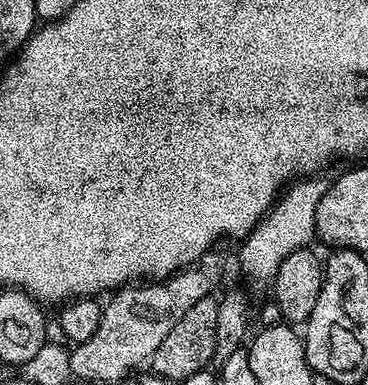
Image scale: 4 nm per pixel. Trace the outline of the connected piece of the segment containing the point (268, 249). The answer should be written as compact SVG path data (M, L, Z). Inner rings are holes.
M316 176L311 180L300 180L295 184L289 185L277 197L274 205L270 207L268 213L264 215L264 219L258 223L248 234L247 238L239 243L240 246L240 266L253 278L256 282L271 283L275 279L278 268L282 264L282 260L286 260L286 256L290 256L290 252L298 252L305 249L309 245L311 238L317 237L316 233L316 213L318 212L318 204L322 200L322 196L328 191L329 183L323 182L323 177Z

